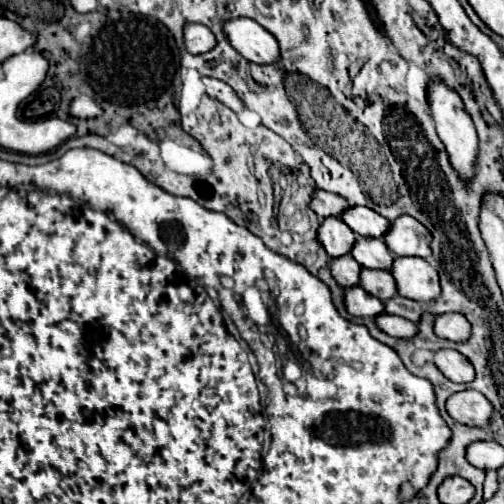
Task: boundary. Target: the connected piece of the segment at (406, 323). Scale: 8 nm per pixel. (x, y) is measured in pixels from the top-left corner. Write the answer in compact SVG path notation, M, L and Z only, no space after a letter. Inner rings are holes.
M381 314L381 316L375 318L375 322L385 334L389 334L393 338L409 340L409 338L417 336L417 324L411 322L411 320L405 320L405 318L399 318L399 316L391 316L391 314Z

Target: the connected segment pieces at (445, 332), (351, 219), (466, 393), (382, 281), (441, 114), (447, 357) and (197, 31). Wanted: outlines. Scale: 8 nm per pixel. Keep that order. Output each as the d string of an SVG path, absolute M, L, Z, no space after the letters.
M441 314L435 320L435 334L439 338L453 340L453 342L465 342L469 340L469 332L471 332L471 324L461 314Z
M353 206L341 214L341 220L361 238L361 236L373 236L383 238L385 232L389 232L389 220L381 214L373 212L365 206Z
M463 390L447 398L447 412L453 420L465 426L485 428L493 418L493 404L477 390Z
M361 270L361 288L365 288L371 296L379 300L389 300L397 294L397 284L393 284L393 276L387 270Z
M435 78L431 88L429 88L429 104L431 104L431 116L435 120L435 128L439 138L443 140L451 164L455 170L459 170L461 178L471 178L475 172L475 156L477 156L477 132L473 126L471 116L465 112L463 104L461 104L461 96L457 96L457 92L453 92L453 88L449 88L443 80Z
M439 350L435 354L435 364L451 382L467 384L475 380L475 368L457 350Z
M203 24L185 26L185 46L191 54L205 54L213 50L213 44L217 44L213 32L209 32L209 28L205 28Z

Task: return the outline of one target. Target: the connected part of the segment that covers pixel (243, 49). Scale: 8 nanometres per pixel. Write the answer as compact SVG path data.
M237 18L227 22L225 34L229 36L231 46L253 64L275 64L281 60L275 36L251 18Z

